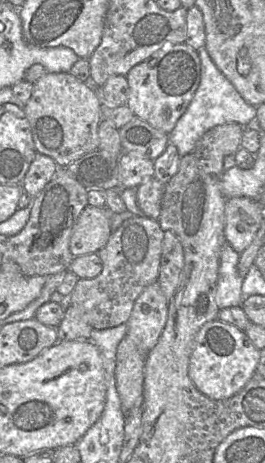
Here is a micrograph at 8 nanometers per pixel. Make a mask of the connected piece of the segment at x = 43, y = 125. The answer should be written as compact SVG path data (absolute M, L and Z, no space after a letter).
M47 72L45 75L40 77L33 84L32 95L24 105L24 111L30 124L32 138L37 153L51 157L55 160L58 167L67 167L83 155L98 149L98 127L102 120L100 112L102 103L103 101L99 93L91 83L80 81L70 72Z

